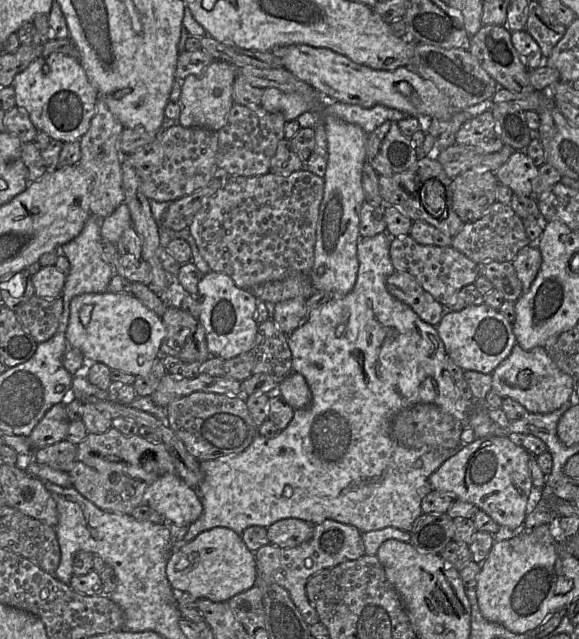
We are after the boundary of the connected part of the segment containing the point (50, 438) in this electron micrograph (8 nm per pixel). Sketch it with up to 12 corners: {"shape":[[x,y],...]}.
{"shape":[[66,404],[52,406],[29,439],[38,450],[65,439]]}

